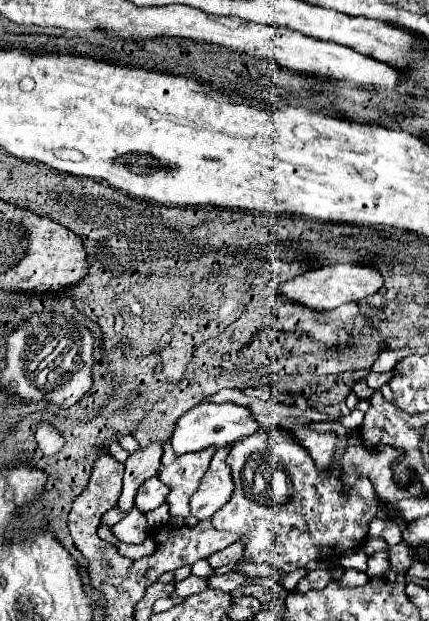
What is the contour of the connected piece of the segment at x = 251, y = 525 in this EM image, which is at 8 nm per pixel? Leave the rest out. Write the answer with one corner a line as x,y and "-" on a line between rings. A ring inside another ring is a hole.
287,425
261,427
255,435
233,443
233,449
227,455
227,465
231,467
235,491
225,507
213,515
211,523
219,531
235,531
245,535
247,563
267,563
291,573
305,567
309,561
335,559
365,541
367,525
379,511
379,497
367,477
361,477
361,489
357,489
355,481
349,493
343,493
343,471
339,465
319,471
307,449
295,441
291,433
287,433

